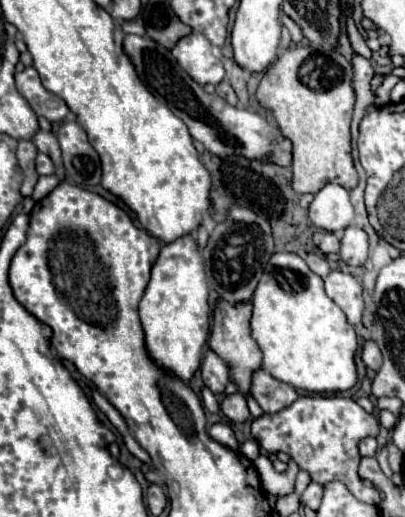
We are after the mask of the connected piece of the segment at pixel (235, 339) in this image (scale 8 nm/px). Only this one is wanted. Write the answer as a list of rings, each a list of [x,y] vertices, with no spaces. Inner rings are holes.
[[[219,298],[215,304],[215,310],[213,310],[213,328],[211,328],[211,336],[209,336],[209,348],[229,366],[229,376],[243,396],[249,396],[253,374],[261,368],[261,352],[249,332],[251,308],[253,308],[251,302],[231,304],[231,302]]]

